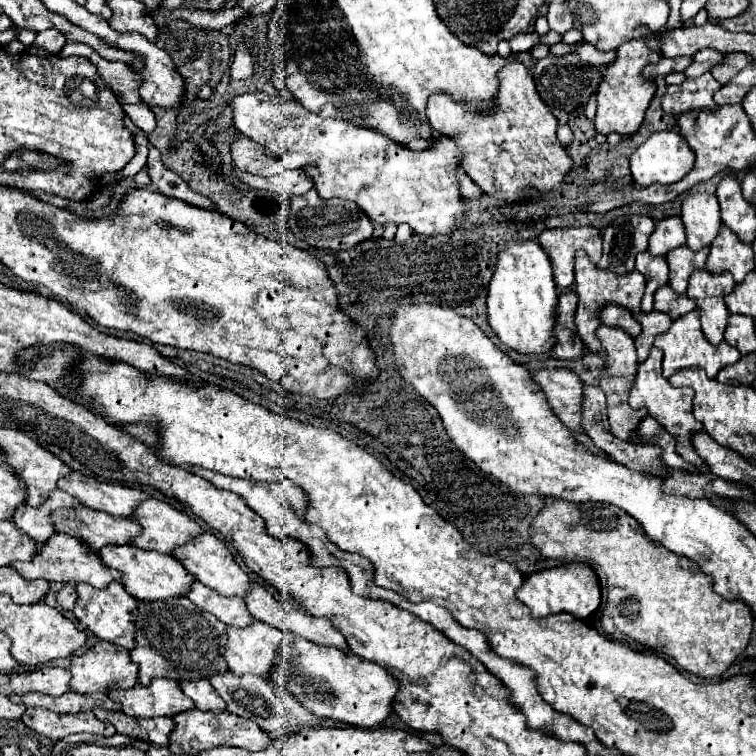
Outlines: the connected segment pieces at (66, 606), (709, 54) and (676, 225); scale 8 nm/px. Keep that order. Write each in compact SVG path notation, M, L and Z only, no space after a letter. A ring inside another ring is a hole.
M67 584L65 588L61 588L59 596L57 596L57 602L63 610L67 612L73 612L75 604L77 604L77 592L75 592L75 586L73 584Z
M699 50L693 54L693 62L691 66L685 70L685 76L687 78L695 78L695 76L701 76L705 74L713 64L721 62L723 60L723 54L721 52L713 52L713 50Z
M665 216L665 220L655 222L655 230L649 236L649 252L655 256L665 256L669 250L685 244L685 228L679 216Z

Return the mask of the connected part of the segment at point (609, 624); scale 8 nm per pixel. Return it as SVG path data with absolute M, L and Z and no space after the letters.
M547 498L545 506L541 508L541 512L533 518L533 524L529 528L529 536L531 536L531 544L541 552L543 558L551 558L551 560L561 560L561 562L583 562L583 564L589 564L593 566L593 570L597 572L597 576L601 578L601 584L603 584L603 578L605 578L605 588L607 588L607 600L605 600L605 606L603 606L603 616L601 616L601 626L605 630L605 634L613 636L615 640L619 642L637 642L639 646L643 648L649 648L653 652L659 652L659 654L667 654L671 658L675 658L675 662L699 676L699 678L715 678L715 676L721 676L729 664L745 650L749 638L751 638L751 630L753 630L753 614L749 610L749 606L741 600L725 600L723 596L717 596L717 592L713 592L713 578L711 576L705 576L705 572L701 572L701 568L685 558L685 556L677 556L673 552L669 552L665 546L659 546L657 542L649 540L641 528L641 524L637 524L637 520L633 520L625 510L617 508L617 506L609 506L609 504L601 504L601 502L585 502L585 504L575 504L575 502L567 502L567 500L559 500L559 498Z

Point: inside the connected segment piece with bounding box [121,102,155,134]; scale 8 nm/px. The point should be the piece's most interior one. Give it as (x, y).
(142, 116)

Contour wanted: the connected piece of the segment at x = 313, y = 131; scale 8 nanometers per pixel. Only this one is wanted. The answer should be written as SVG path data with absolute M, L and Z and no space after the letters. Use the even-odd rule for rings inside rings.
M267 92L235 96L231 110L233 110L235 128L243 136L261 144L265 152L269 152L269 156L283 156L285 152L305 152L313 156L313 164L309 164L309 168L303 168L303 172L313 180L315 190L319 192L321 198L337 196L337 198L353 200L371 220L379 224L407 222L417 234L449 234L463 226L465 208L461 204L459 182L455 176L455 166L459 164L459 148L453 138L435 136L429 148L425 148L423 152L417 152L413 148L405 148L389 140L375 128L361 128L345 120L323 118L323 116L317 116L315 112L309 112L297 100L281 102L269 96Z

